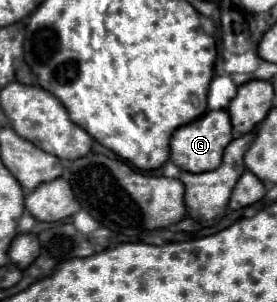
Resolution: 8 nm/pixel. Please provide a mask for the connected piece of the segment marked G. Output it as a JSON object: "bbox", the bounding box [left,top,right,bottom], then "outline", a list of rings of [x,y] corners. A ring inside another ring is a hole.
{"bbox":[170,110,232,172],"outline":[[[208,110],[204,116],[196,118],[194,122],[180,126],[170,142],[170,150],[172,156],[170,160],[188,172],[208,172],[220,166],[222,162],[222,154],[224,148],[230,144],[232,140],[232,124],[230,124],[230,116],[226,110]]]}

